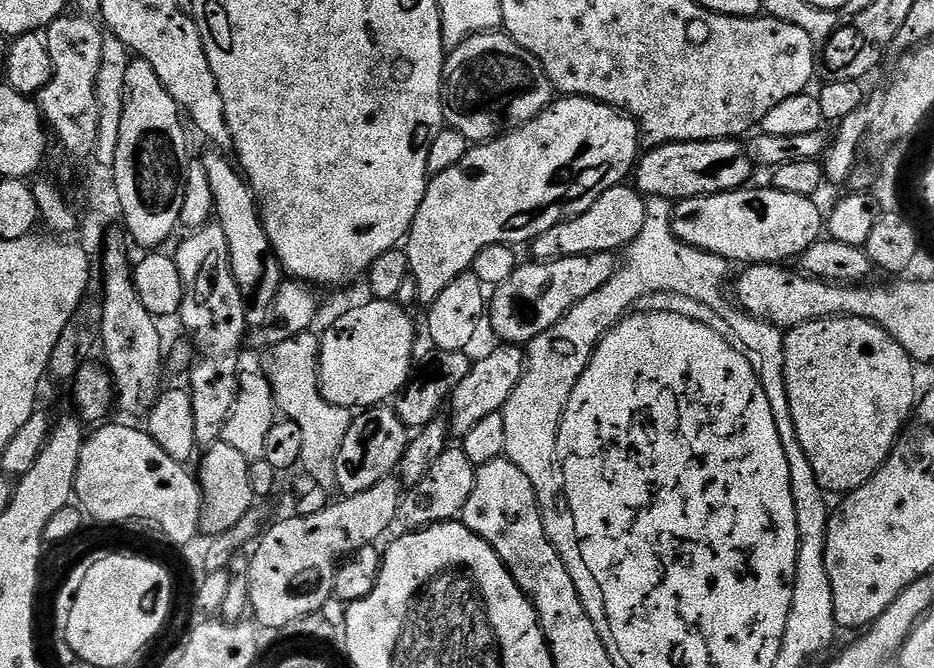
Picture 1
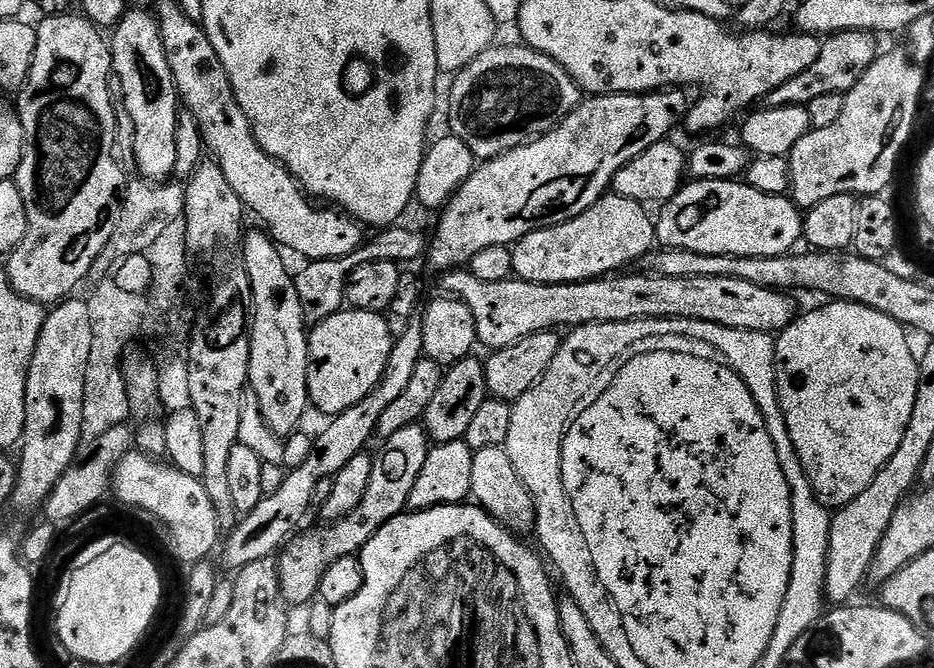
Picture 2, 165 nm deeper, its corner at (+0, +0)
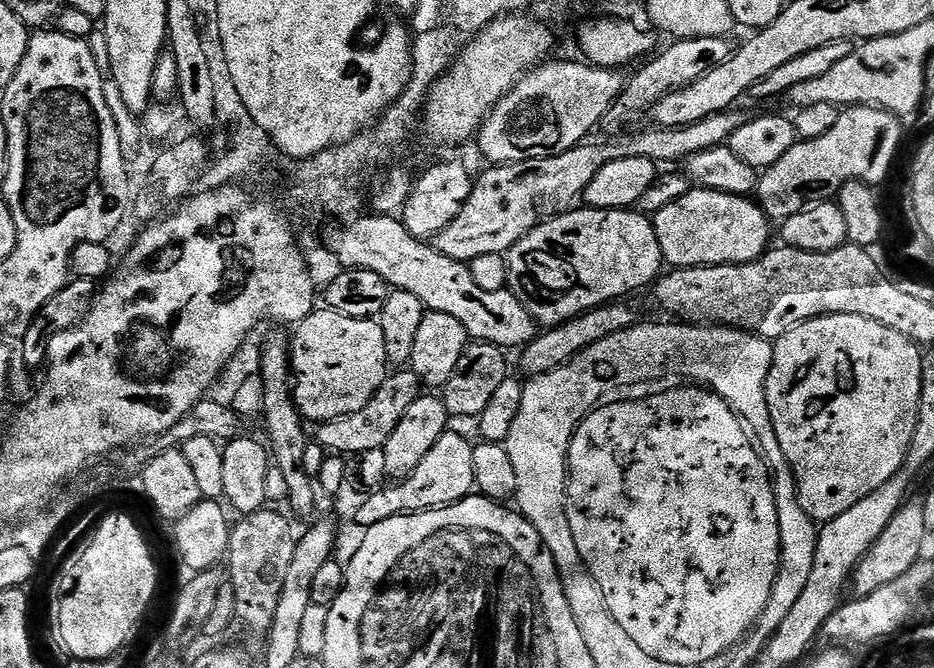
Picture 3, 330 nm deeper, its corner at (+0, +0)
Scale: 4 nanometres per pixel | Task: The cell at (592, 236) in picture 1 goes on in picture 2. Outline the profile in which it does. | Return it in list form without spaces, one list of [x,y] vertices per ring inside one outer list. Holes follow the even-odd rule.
[[[605,194],[590,210],[578,214],[578,218],[562,222],[553,228],[543,228],[526,234],[512,248],[512,271],[521,280],[539,284],[577,284],[583,280],[599,280],[619,273],[627,264],[640,260],[648,251],[653,251],[652,244],[657,243],[656,225],[653,217],[648,217],[649,209],[625,196]]]

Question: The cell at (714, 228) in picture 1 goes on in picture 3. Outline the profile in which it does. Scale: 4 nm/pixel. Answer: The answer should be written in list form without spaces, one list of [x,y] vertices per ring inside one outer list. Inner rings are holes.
[[[693,187],[678,202],[667,202],[657,216],[654,216],[658,246],[662,246],[665,261],[672,268],[695,268],[702,264],[745,264],[759,260],[769,251],[768,239],[774,232],[768,229],[770,219],[755,199],[746,196],[731,196],[709,188]]]

